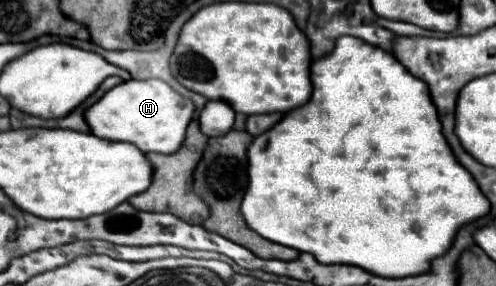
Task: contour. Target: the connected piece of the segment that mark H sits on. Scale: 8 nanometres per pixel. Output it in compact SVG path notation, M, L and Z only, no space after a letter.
M130 79L106 91L104 97L86 109L84 119L96 137L132 143L142 153L176 153L184 141L184 131L192 121L192 115L194 103L178 95L168 83L160 79Z

